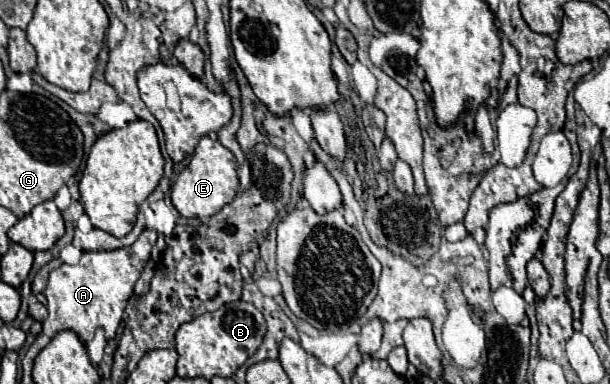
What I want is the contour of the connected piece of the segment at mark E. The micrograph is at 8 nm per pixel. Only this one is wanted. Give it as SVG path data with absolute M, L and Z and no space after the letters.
M201 137L195 145L193 157L189 165L179 173L173 189L171 189L171 201L175 209L183 217L211 217L219 213L227 203L231 203L239 191L239 175L237 175L237 161L235 155L225 149L217 139Z

